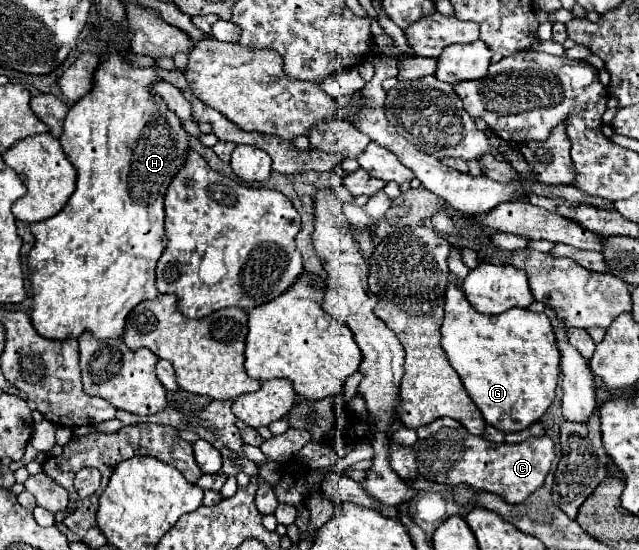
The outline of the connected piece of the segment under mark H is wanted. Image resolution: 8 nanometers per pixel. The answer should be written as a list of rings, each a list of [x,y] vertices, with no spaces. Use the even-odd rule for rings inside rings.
[[[116,50],[104,52],[92,92],[78,100],[64,120],[60,144],[78,170],[76,190],[56,216],[30,224],[30,232],[36,240],[28,254],[28,278],[32,288],[30,320],[34,330],[48,340],[80,338],[84,332],[90,332],[96,340],[120,338],[128,314],[142,300],[158,296],[156,262],[166,246],[164,194],[190,146],[180,118],[148,90],[148,86],[158,80],[154,68],[134,68],[124,62]]]

